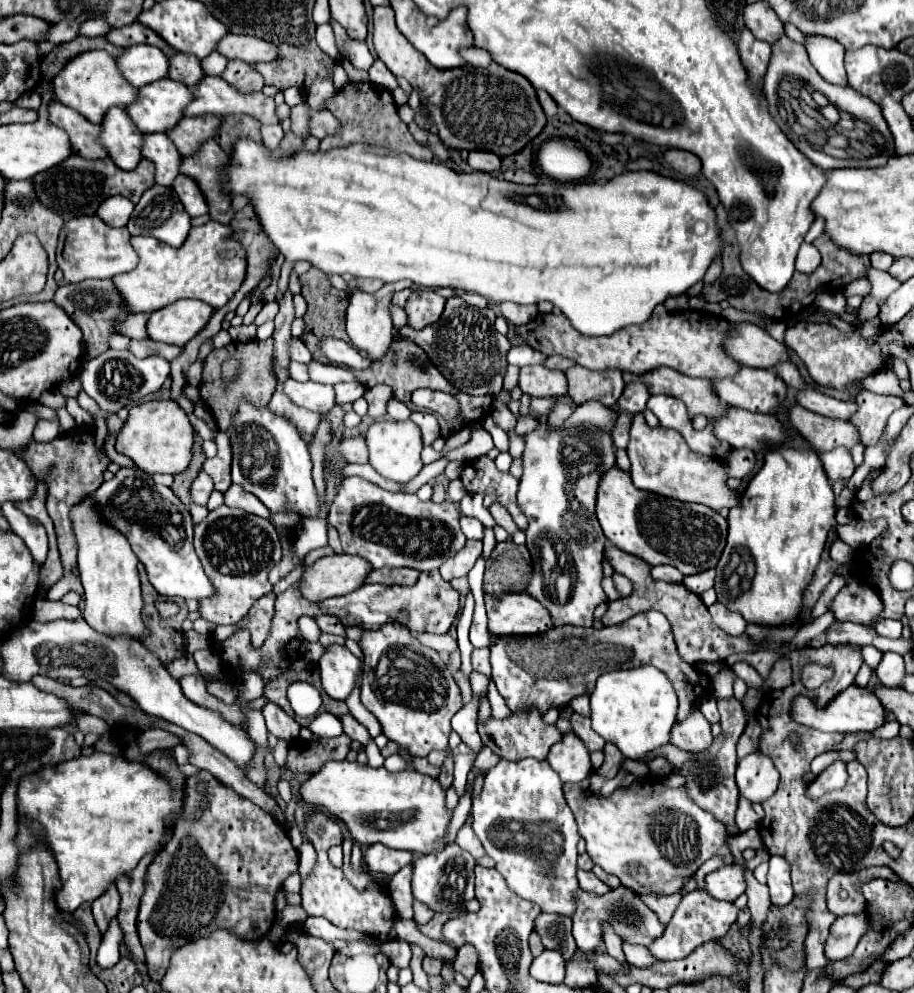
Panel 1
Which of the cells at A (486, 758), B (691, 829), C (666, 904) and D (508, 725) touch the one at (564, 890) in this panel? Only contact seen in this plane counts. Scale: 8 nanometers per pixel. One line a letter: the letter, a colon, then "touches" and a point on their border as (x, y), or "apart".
A: touches (492, 768)
B: touches (571, 810)
C: apart
D: touches (523, 758)

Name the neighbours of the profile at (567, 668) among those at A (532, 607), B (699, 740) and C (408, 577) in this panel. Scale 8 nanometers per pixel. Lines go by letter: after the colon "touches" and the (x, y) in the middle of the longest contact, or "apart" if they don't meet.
A: touches (519, 634)
B: touches (687, 715)
C: apart

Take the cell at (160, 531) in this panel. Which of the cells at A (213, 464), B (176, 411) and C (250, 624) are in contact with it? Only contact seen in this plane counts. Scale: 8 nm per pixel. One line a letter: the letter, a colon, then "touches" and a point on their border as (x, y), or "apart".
A: apart
B: touches (143, 470)
C: apart

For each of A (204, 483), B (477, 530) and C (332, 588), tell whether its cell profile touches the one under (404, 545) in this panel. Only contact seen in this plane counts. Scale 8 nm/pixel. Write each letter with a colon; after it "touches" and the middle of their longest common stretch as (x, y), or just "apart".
A: apart
B: touches (461, 527)
C: touches (361, 557)

